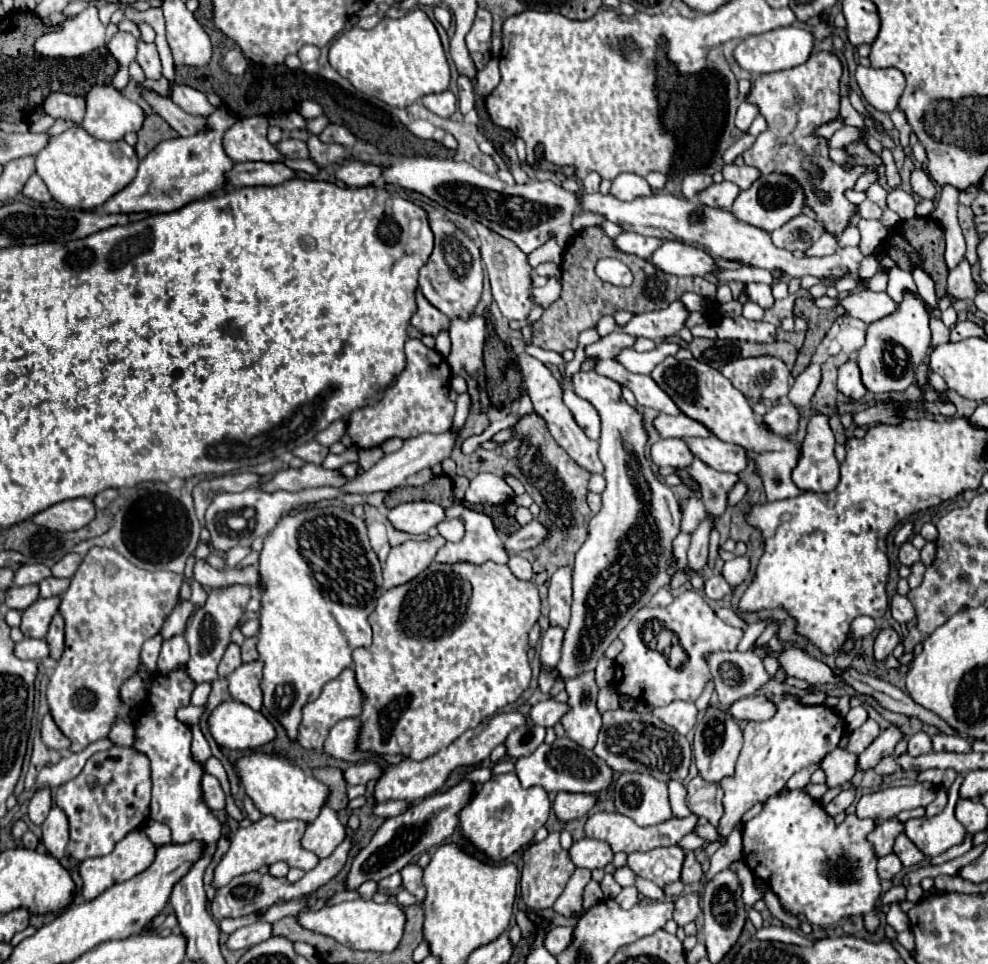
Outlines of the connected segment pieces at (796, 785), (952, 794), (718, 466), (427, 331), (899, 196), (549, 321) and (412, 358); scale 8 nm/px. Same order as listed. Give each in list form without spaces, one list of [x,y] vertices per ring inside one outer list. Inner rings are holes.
[[[821,763],[813,764],[801,771],[795,773],[787,782],[786,787],[789,790],[802,789],[804,786],[810,783],[812,773],[820,768]]]
[[[958,774],[956,780],[948,789],[948,805],[942,813],[934,817],[920,817],[920,819],[908,819],[904,823],[904,831],[908,839],[926,855],[936,857],[944,853],[946,849],[962,843],[966,829],[960,825],[960,821],[954,817],[954,805],[959,799],[959,788],[963,776]]]
[[[706,437],[706,439],[688,439],[686,441],[692,453],[702,459],[706,465],[714,467],[716,471],[730,471],[740,473],[748,467],[748,455],[746,449],[740,445],[724,443],[718,437]]]
[[[420,291],[416,293],[416,301],[418,301],[418,311],[412,317],[412,325],[422,335],[438,337],[440,331],[450,329],[450,319],[444,317],[444,313],[440,313],[434,305],[428,305],[428,301],[424,301],[424,295]]]
[[[896,187],[896,189],[892,189],[890,195],[888,195],[888,207],[890,207],[894,213],[898,213],[902,221],[908,221],[908,219],[914,217],[914,207],[916,207],[916,203],[914,203],[914,199],[912,199],[910,193],[906,193],[906,191],[902,191],[900,187]]]
[[[600,225],[580,231],[564,253],[566,255],[562,259],[562,293],[558,301],[554,301],[544,311],[544,315],[532,325],[532,343],[536,347],[550,349],[556,353],[562,353],[566,349],[576,349],[578,335],[586,329],[594,329],[600,317],[614,315],[614,311],[626,309],[630,313],[646,313],[654,309],[666,309],[672,301],[676,301],[676,297],[680,297],[686,291],[694,291],[706,299],[714,299],[714,293],[716,293],[716,285],[706,281],[704,277],[668,275],[656,269],[656,265],[652,265],[646,259],[618,251],[614,247],[614,241],[604,233]],[[604,257],[614,257],[624,261],[632,269],[634,283],[630,287],[616,287],[616,285],[604,283],[594,271],[596,263]]]
[[[420,339],[406,341],[406,369],[400,373],[396,383],[386,389],[386,395],[376,405],[358,409],[348,417],[348,435],[360,447],[382,445],[390,437],[410,439],[424,431],[428,433],[446,433],[452,425],[456,403],[448,399],[448,381],[450,369],[446,359],[422,345]]]

